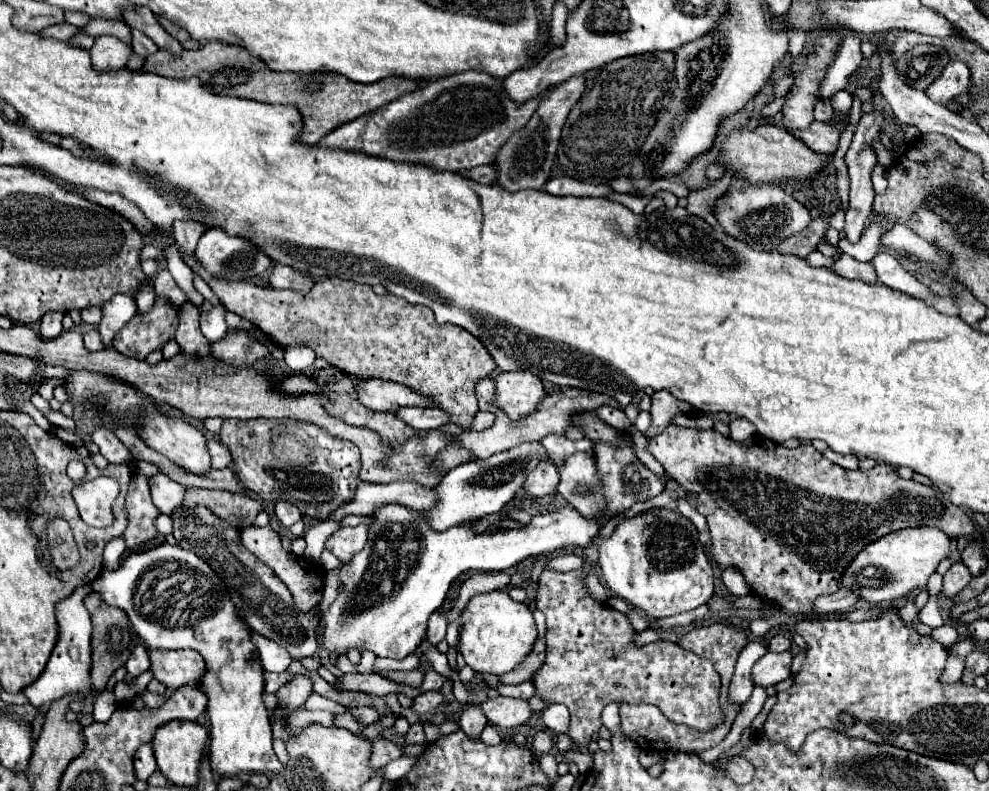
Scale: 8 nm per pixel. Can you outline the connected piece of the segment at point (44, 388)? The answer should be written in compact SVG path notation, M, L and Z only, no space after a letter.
M52 378L45 381L45 383L42 383L40 387L38 388L38 393L47 401L50 401L53 396L53 390L54 388L59 385L62 382L59 378Z

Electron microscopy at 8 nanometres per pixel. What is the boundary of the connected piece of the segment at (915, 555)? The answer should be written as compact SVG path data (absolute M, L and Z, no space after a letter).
M914 527L894 531L868 547L864 547L850 567L844 571L840 587L858 587L860 597L870 605L882 605L902 599L914 589L926 589L928 577L936 571L938 563L950 555L952 539L936 527Z

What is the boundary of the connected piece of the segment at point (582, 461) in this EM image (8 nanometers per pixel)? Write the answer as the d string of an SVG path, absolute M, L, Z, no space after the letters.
M592 451L574 453L564 459L562 483L558 483L558 493L586 519L602 521L600 513L606 511L606 499Z

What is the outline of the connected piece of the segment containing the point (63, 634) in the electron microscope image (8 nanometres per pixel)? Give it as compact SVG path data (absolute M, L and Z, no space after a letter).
M82 585L78 587L70 597L66 597L58 607L56 607L56 617L58 617L58 627L60 627L60 639L46 663L44 673L30 685L26 685L22 689L22 695L34 705L34 707L42 707L46 703L52 703L56 699L62 699L64 695L86 695L88 691L92 693L92 681L90 681L90 633L92 633L92 623L90 623L90 615L84 607L84 597L92 591L90 585Z

